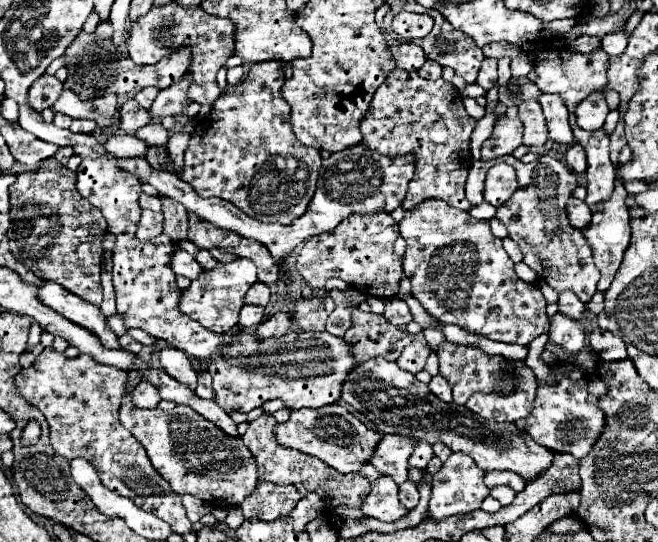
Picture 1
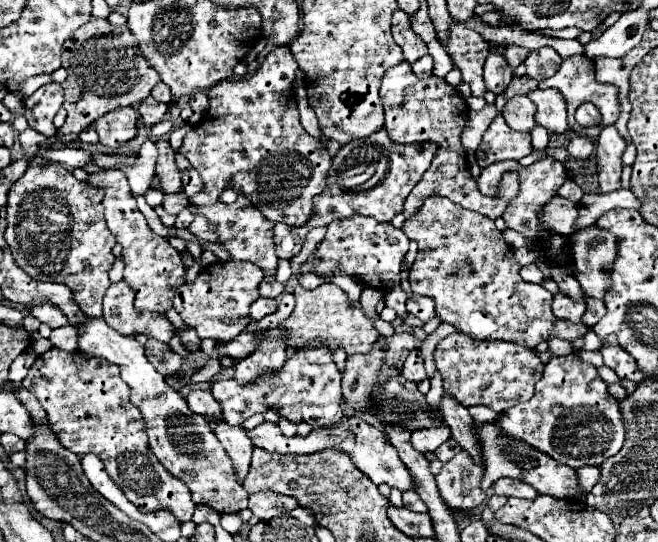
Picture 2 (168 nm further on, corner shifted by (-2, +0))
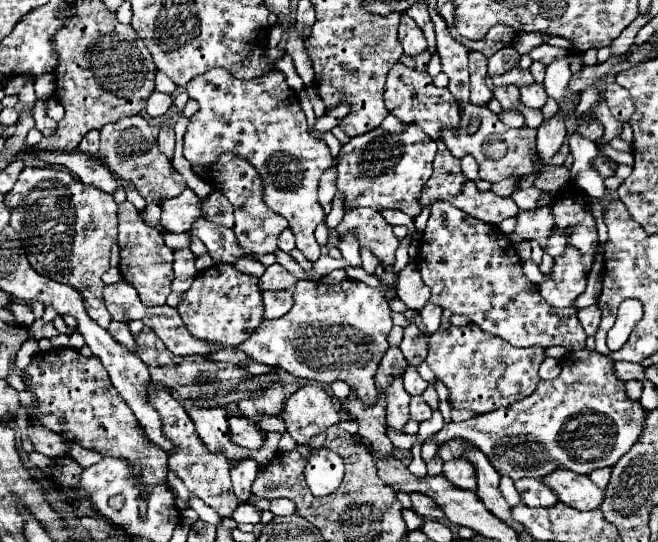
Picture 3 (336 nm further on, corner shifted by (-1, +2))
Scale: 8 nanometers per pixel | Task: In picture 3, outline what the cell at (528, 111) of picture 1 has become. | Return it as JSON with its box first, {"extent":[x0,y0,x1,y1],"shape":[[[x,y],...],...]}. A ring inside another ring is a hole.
{"extent":[494,86,520,110],"shape":[[[496,86],[494,88],[494,98],[502,104],[504,110],[512,110],[520,102],[516,86]]]}

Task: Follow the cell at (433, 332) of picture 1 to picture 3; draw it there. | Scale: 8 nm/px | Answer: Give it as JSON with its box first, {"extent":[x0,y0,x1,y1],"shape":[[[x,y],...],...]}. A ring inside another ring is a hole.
{"extent":[396,264,430,310],"shape":[[[408,264],[404,270],[400,270],[396,292],[398,298],[412,310],[422,310],[430,298],[430,288],[422,282],[416,264]]]}

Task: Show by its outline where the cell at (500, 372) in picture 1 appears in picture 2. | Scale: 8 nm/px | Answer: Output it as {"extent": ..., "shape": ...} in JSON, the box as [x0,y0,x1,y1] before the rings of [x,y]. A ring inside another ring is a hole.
{"extent":[435,332,543,412],"shape":[[[455,332],[443,338],[435,348],[435,364],[443,376],[445,392],[463,406],[485,404],[495,412],[527,402],[543,374],[543,362],[527,346],[515,346],[499,340],[473,340]]]}

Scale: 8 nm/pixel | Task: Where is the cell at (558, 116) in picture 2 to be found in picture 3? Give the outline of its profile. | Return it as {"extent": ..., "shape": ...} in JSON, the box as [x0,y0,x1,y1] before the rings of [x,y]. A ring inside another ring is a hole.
{"extent":[520,84,546,108],"shape":[[[530,84],[520,88],[520,100],[528,108],[542,108],[546,102],[546,90],[542,84]]]}

